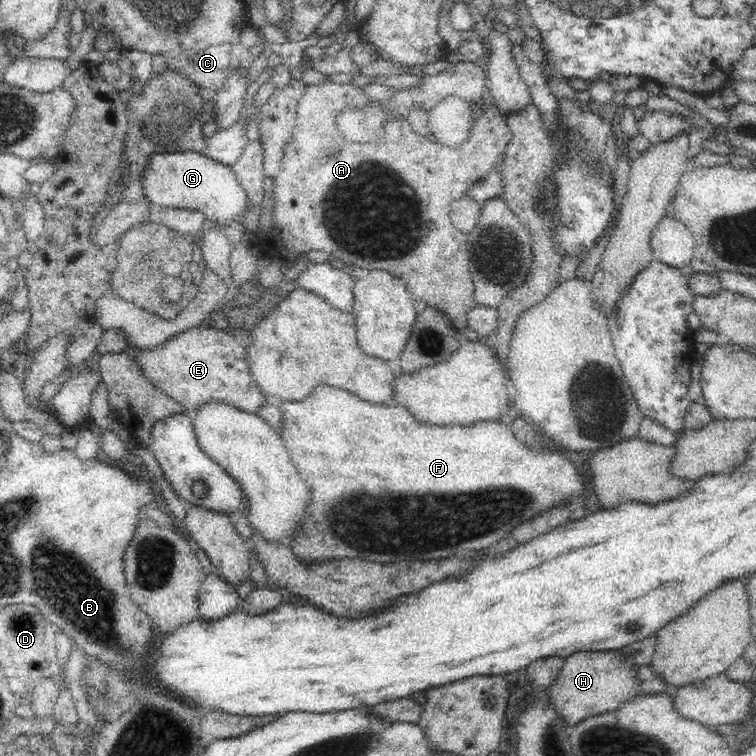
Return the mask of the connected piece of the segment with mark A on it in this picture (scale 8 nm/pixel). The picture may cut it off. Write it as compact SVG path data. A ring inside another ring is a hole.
M324 82L306 89L297 106L296 126L283 150L280 172L272 179L275 225L269 235L260 238L257 248L267 253L282 248L294 252L322 250L331 260L348 260L346 264L354 268L388 271L404 280L420 306L429 306L441 312L449 326L463 339L460 332L469 325L467 314L475 305L475 286L469 271L467 236L452 224L449 212L451 204L464 196L476 181L498 168L507 142L511 139L504 113L489 102L487 113L477 115L473 135L460 147L446 147L416 134L408 119L404 120L401 116L386 122L386 126L380 130L380 138L384 138L380 144L340 144L342 138L335 127L335 116L346 108L362 108L371 102L362 88L354 88L351 84ZM408 188L412 188L416 194L412 210Z

